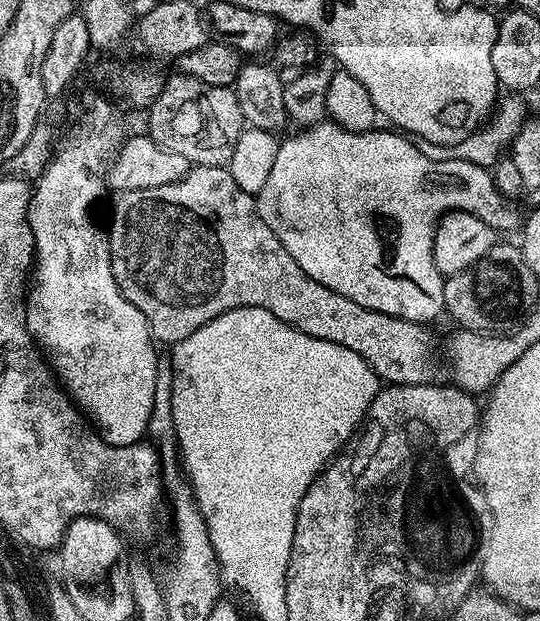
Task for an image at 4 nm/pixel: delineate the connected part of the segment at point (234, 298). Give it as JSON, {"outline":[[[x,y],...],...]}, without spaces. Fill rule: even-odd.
{"outline":[[[195,165],[188,169],[187,174],[177,183],[165,183],[161,187],[149,187],[141,191],[116,192],[114,197],[115,202],[111,205],[111,229],[109,225],[113,275],[119,289],[125,295],[125,299],[129,299],[129,303],[133,303],[133,307],[137,307],[137,311],[141,311],[141,315],[145,315],[151,328],[151,336],[156,342],[167,347],[174,347],[178,341],[183,341],[189,335],[193,335],[193,331],[205,327],[205,323],[217,319],[217,315],[221,315],[225,311],[237,307],[261,307],[265,311],[277,315],[277,319],[281,319],[286,325],[292,325],[294,329],[305,335],[313,335],[328,345],[344,345],[348,353],[361,355],[361,359],[365,359],[365,363],[369,363],[372,374],[378,377],[380,382],[417,386],[430,385],[438,378],[435,377],[439,373],[438,367],[435,366],[435,337],[427,330],[430,328],[417,321],[406,321],[400,317],[385,315],[381,311],[361,307],[361,303],[353,303],[353,299],[345,299],[345,295],[337,295],[337,291],[329,291],[329,287],[317,283],[317,279],[309,279],[309,275],[305,275],[305,271],[301,271],[301,267],[297,267],[293,255],[289,255],[289,251],[285,251],[281,239],[277,239],[277,235],[273,231],[269,231],[266,223],[259,218],[255,211],[255,197],[238,189],[237,183],[233,181],[233,176],[227,167]]]}

